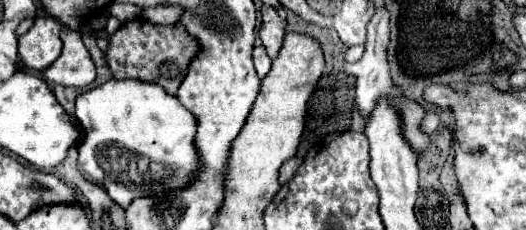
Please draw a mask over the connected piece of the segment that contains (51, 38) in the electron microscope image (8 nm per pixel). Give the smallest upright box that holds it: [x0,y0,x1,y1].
[19,17,61,73]

